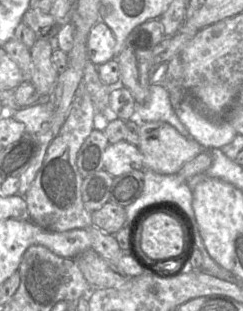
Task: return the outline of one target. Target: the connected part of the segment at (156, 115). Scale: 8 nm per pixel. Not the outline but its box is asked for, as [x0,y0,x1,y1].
[135,62,191,138]

